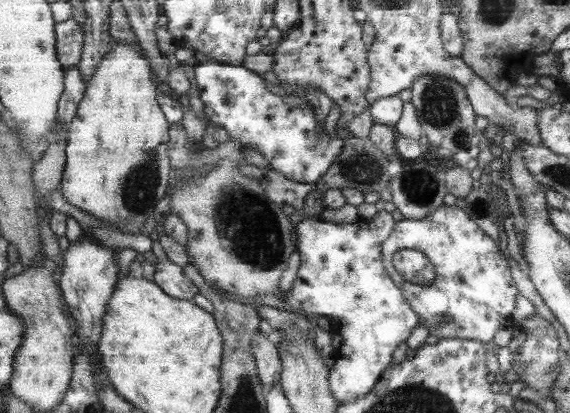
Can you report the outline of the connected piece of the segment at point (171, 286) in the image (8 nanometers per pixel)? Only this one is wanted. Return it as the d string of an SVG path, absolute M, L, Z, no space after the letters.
M154 233L152 237L153 252L158 258L155 266L154 281L160 288L164 288L170 296L178 300L190 300L198 294L198 286L184 275L182 267L176 266L164 253L160 238Z

